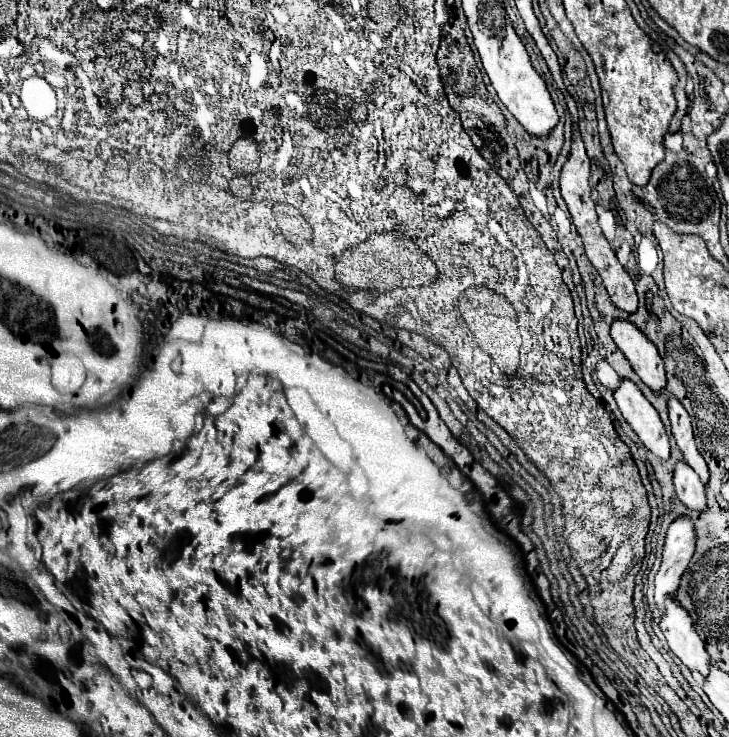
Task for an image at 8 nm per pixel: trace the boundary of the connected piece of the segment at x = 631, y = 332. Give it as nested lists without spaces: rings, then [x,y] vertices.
[[[614,320],[612,338],[646,386],[650,386],[654,392],[666,386],[664,360],[658,354],[654,342],[648,340],[648,336],[644,336],[638,326],[628,320]]]

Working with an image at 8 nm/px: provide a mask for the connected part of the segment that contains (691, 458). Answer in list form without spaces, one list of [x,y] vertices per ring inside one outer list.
[[[674,396],[668,398],[668,412],[670,412],[670,424],[672,424],[672,434],[676,438],[678,448],[684,454],[684,460],[696,470],[696,474],[700,476],[700,480],[706,484],[708,482],[708,466],[706,460],[702,458],[702,454],[696,448],[694,442],[694,430],[692,430],[692,422],[690,416],[686,412],[686,408],[682,406],[682,402]]]

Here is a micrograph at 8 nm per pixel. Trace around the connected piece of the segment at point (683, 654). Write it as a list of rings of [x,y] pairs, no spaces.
[[[666,598],[664,616],[660,620],[660,630],[668,640],[670,650],[686,664],[690,670],[708,674],[710,656],[704,650],[702,638],[694,630],[694,622],[688,610],[678,602],[678,598]]]

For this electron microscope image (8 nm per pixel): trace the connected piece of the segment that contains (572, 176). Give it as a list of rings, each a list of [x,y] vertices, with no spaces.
[[[574,132],[574,136],[572,136],[570,156],[568,156],[568,162],[562,166],[562,172],[560,172],[560,192],[562,192],[562,198],[564,198],[564,202],[566,202],[566,206],[568,206],[570,214],[572,214],[572,222],[574,222],[574,226],[576,226],[580,238],[582,238],[586,256],[592,262],[592,266],[598,270],[598,274],[602,276],[602,282],[604,282],[612,302],[616,306],[620,306],[622,310],[626,310],[626,312],[636,310],[638,296],[636,296],[634,282],[632,282],[630,274],[626,272],[626,268],[618,262],[614,248],[604,238],[604,234],[602,234],[602,230],[600,230],[600,226],[596,222],[596,204],[590,198],[590,192],[592,192],[592,186],[590,186],[590,160],[586,156],[584,142],[582,142],[578,132]]]

